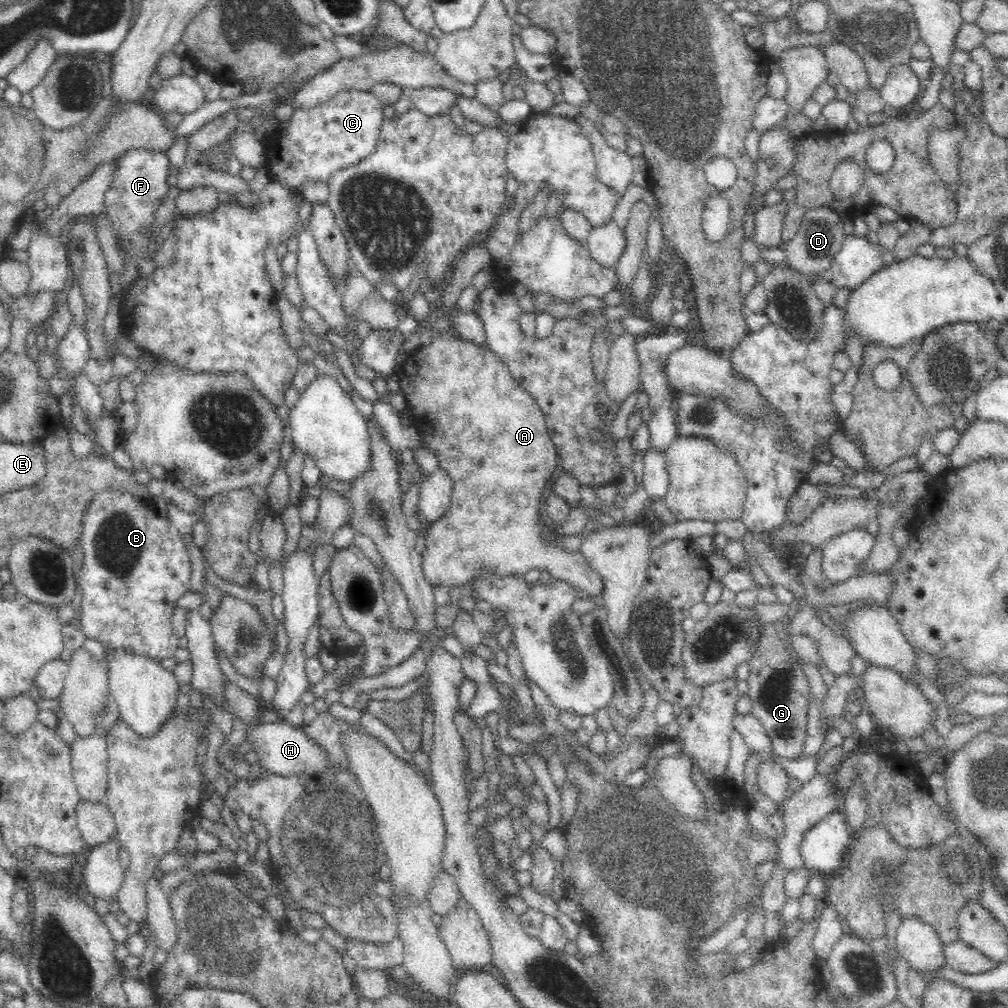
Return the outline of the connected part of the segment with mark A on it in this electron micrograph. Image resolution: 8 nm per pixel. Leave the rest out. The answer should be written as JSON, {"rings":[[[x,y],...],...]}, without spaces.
{"rings":[[[452,329],[443,332],[432,330],[431,335],[432,344],[417,348],[397,370],[412,424],[427,440],[429,450],[438,457],[439,466],[454,482],[448,512],[430,524],[425,538],[421,567],[426,583],[432,588],[468,585],[478,576],[482,564],[498,574],[522,574],[538,568],[580,589],[584,597],[601,600],[605,584],[582,553],[570,553],[553,542],[546,545],[540,537],[538,502],[546,484],[561,472],[542,409],[534,397],[514,380],[509,368],[488,348],[483,350],[478,345],[463,342]]]}

